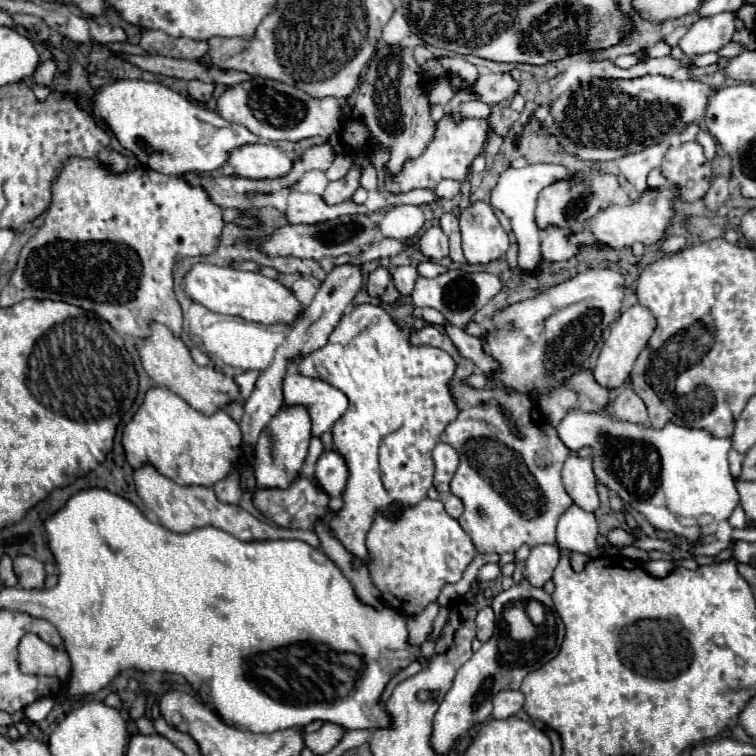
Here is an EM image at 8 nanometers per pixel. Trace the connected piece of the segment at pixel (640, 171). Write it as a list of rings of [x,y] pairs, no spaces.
[[[662,143],[662,145],[646,147],[646,149],[640,151],[640,153],[626,155],[626,157],[620,161],[620,171],[624,173],[624,177],[626,177],[638,191],[646,191],[646,189],[648,189],[646,177],[648,177],[648,173],[650,173],[652,169],[660,167],[666,149],[668,149],[668,145]]]

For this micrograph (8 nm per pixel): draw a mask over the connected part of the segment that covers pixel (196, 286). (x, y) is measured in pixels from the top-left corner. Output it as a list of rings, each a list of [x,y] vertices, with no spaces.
[[[194,263],[184,277],[184,293],[206,309],[222,315],[242,317],[246,321],[270,325],[270,323],[292,323],[300,317],[302,305],[296,301],[290,289],[280,285],[274,279],[268,279],[260,273],[240,271],[232,267],[218,267],[210,263]]]

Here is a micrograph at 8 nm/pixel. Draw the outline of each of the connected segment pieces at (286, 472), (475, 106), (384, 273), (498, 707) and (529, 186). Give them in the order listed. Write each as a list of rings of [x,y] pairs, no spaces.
[[[282,407],[280,413],[262,431],[256,445],[254,479],[256,489],[288,489],[290,483],[300,475],[304,465],[308,443],[310,443],[310,415],[302,407]]]
[[[468,101],[468,103],[460,103],[460,107],[454,111],[456,121],[462,121],[466,117],[474,117],[474,119],[486,119],[490,115],[490,107],[482,101]]]
[[[378,267],[378,269],[372,271],[370,277],[368,277],[368,283],[366,283],[368,293],[370,293],[372,297],[382,297],[384,291],[386,291],[386,285],[390,283],[390,279],[392,279],[390,271],[384,269],[384,267]]]
[[[502,691],[494,697],[494,719],[506,719],[516,715],[524,705],[524,695],[522,691]]]
[[[536,163],[536,165],[526,165],[522,169],[514,169],[508,167],[504,173],[500,173],[498,183],[494,185],[494,189],[490,191],[490,205],[498,211],[502,211],[510,223],[512,223],[512,231],[516,235],[518,241],[518,267],[524,271],[534,271],[540,263],[540,229],[535,223],[534,212],[536,209],[536,197],[538,193],[552,185],[558,179],[570,179],[572,171],[568,171],[562,165],[548,165],[548,163]]]

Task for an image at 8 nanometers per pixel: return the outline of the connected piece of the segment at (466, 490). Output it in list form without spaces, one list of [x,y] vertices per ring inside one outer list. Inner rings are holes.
[[[426,325],[420,331],[410,335],[412,345],[432,345],[438,349],[448,351],[454,361],[456,361],[456,375],[452,379],[452,395],[458,403],[460,415],[456,421],[448,423],[448,427],[442,433],[442,441],[452,445],[456,453],[460,455],[460,467],[450,481],[450,493],[462,499],[464,503],[464,513],[458,517],[458,523],[462,529],[470,535],[474,547],[480,553],[516,553],[524,543],[534,547],[542,543],[556,543],[556,523],[558,517],[572,505],[572,499],[564,491],[562,485],[562,465],[568,455],[572,455],[570,449],[560,441],[556,429],[550,423],[542,423],[542,413],[540,409],[530,401],[526,393],[518,393],[516,389],[506,389],[506,387],[494,387],[494,389],[472,389],[466,379],[474,373],[474,363],[466,357],[462,357],[456,349],[456,345],[450,341],[450,337],[444,333],[444,329],[436,325]],[[500,405],[504,405],[512,417],[514,417],[514,427],[518,433],[524,437],[518,439],[508,423],[508,419],[500,413]]]

